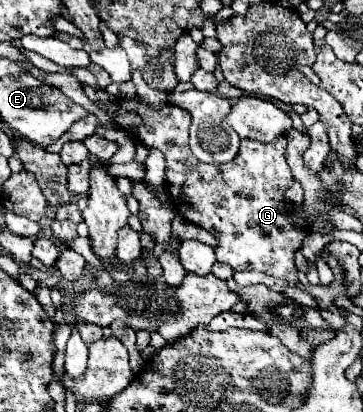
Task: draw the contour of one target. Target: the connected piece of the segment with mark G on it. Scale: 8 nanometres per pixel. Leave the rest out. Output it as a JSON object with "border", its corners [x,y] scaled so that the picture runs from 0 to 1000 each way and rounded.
{"border":[[[375,235],[364,245],[303,250],[292,274],[320,308],[347,318],[347,299],[364,303],[369,328],[408,362],[441,362],[452,371],[457,454],[479,507],[518,536],[584,561],[606,585],[595,600],[606,638],[623,638],[650,658],[722,658],[749,672],[821,682],[810,614],[826,604],[848,546],[832,522],[804,522],[810,498],[782,488],[782,464],[804,449],[799,405],[782,386],[782,333],[766,333],[749,347],[667,342],[639,396],[567,400],[551,396],[518,357],[518,269],[479,255],[452,255],[430,269]]]}

